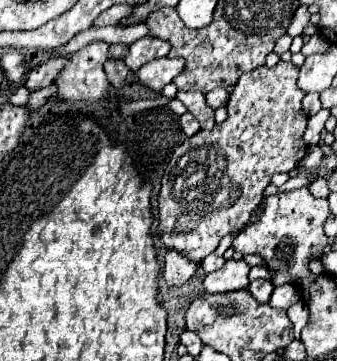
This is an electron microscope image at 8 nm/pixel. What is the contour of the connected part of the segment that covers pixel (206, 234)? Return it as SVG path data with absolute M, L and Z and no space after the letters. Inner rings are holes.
M279 62L275 68L259 66L249 74L243 74L233 86L227 102L229 118L217 124L213 130L201 130L175 148L159 192L159 234L161 242L169 250L185 254L189 260L203 260L215 252L219 240L233 230L243 228L253 210L261 204L265 188L271 184L271 176L277 172L291 172L307 152L303 132L307 128L307 116L301 108L303 90L297 88L299 68L291 62Z

